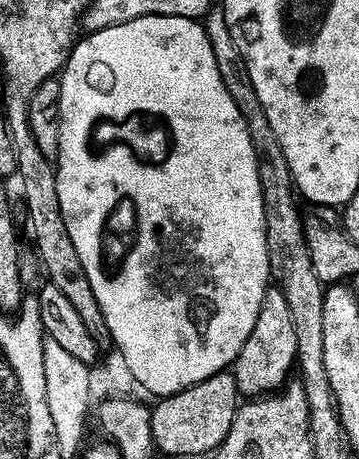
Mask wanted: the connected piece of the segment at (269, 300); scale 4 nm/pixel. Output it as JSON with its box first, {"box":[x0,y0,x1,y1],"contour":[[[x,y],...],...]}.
{"box":[231,285,297,397],"contour":[[[270,285],[265,290],[259,317],[255,317],[255,329],[251,329],[251,337],[243,341],[243,349],[239,349],[231,368],[238,392],[245,397],[264,397],[276,392],[285,386],[290,378],[289,370],[294,370],[296,361],[297,346],[295,325],[291,321],[291,308],[287,305],[283,289]]]}

